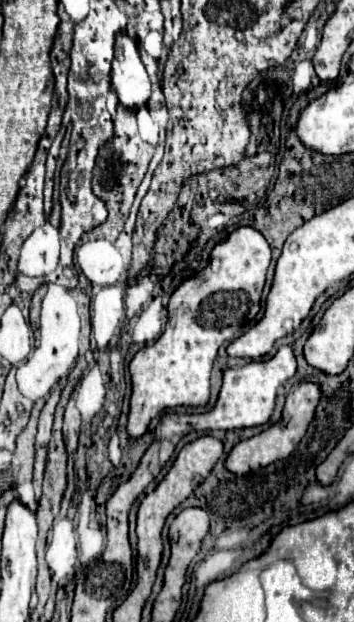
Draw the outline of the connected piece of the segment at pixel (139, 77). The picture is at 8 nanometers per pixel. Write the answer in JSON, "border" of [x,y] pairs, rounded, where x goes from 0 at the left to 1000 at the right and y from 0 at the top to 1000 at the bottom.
{"border":[[[345,53],[328,66],[328,92],[316,101],[316,140],[339,159],[339,166],[390,178],[424,159],[424,127],[395,98],[384,69]]]}

